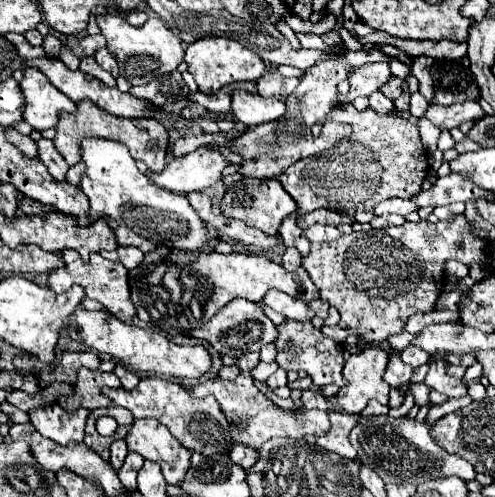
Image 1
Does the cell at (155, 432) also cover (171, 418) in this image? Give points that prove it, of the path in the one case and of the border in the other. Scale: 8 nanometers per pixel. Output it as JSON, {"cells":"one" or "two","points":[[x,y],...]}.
{"cells":"two","points":[[135,419],[154,417],[169,429],[171,435],[183,447],[190,450]]}

